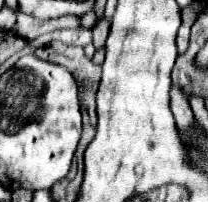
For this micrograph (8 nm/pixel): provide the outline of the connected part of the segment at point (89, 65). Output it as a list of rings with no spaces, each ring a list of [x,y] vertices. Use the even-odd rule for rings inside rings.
[[[75,48],[71,58],[51,54],[49,60],[55,62],[55,64],[61,64],[67,70],[71,70],[71,74],[75,76],[77,88],[79,88],[81,112],[83,114],[95,114],[93,104],[95,104],[95,90],[97,90],[99,80],[101,80],[101,66],[95,66],[89,58],[85,58],[81,48]]]

